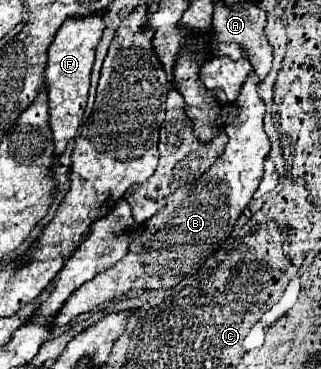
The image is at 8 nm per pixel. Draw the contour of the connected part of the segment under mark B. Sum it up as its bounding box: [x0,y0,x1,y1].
[55,72,271,326]

